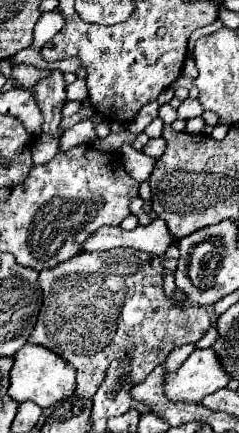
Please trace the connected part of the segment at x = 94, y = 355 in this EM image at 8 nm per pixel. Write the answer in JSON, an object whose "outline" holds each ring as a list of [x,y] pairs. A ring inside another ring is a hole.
{"outline":[[[111,249],[95,253],[83,251],[53,269],[39,271],[43,307],[27,341],[51,349],[77,371],[77,395],[93,397],[103,383],[109,363],[125,355],[131,355],[133,383],[145,381],[145,377],[157,365],[161,365],[175,347],[181,347],[185,343],[197,343],[211,327],[211,319],[205,307],[175,307],[165,297],[161,271],[161,257],[133,249]]]}

